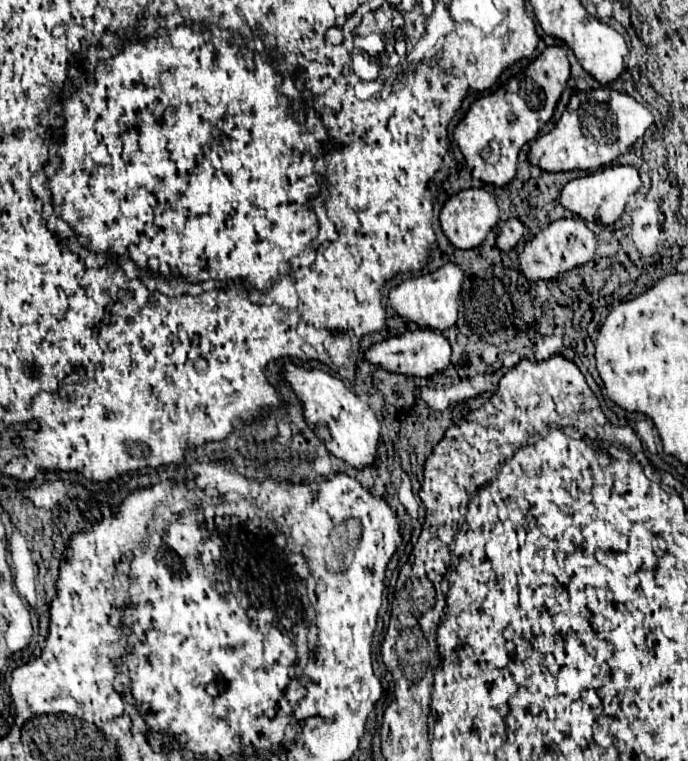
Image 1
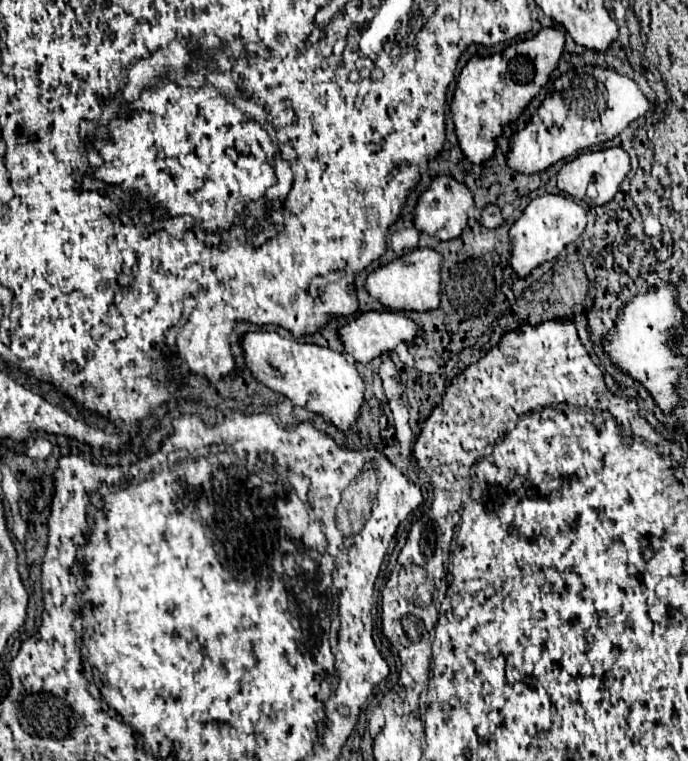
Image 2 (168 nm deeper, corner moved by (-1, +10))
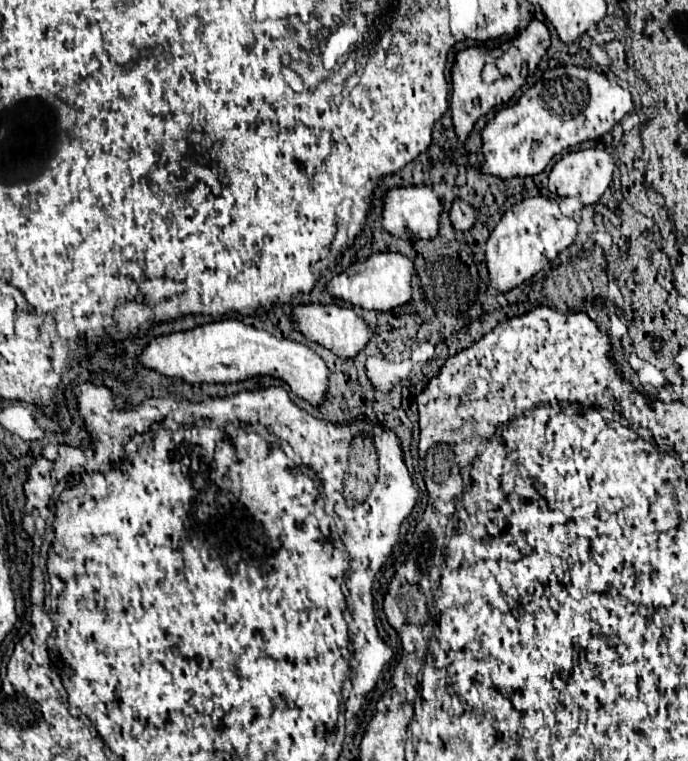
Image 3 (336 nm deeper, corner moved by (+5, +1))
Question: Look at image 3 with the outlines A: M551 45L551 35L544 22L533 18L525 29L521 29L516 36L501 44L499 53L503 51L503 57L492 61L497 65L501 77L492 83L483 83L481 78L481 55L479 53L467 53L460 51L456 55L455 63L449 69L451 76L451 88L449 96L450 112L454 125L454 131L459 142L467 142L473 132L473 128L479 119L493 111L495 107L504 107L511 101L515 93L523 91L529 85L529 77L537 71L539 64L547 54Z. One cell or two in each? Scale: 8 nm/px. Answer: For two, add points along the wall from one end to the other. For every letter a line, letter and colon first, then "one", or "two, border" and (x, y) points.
A: one

